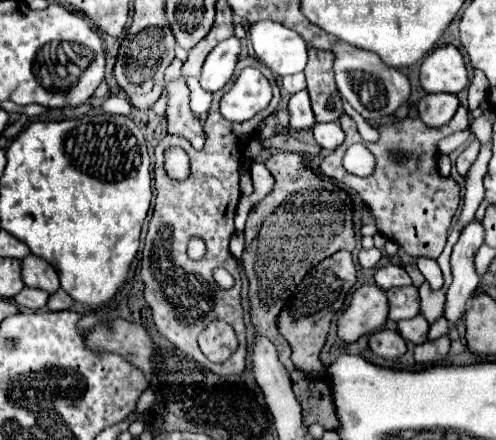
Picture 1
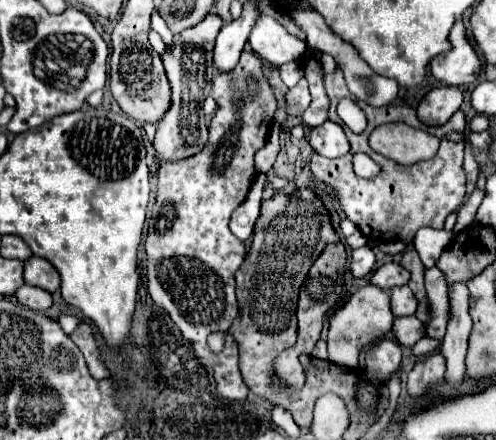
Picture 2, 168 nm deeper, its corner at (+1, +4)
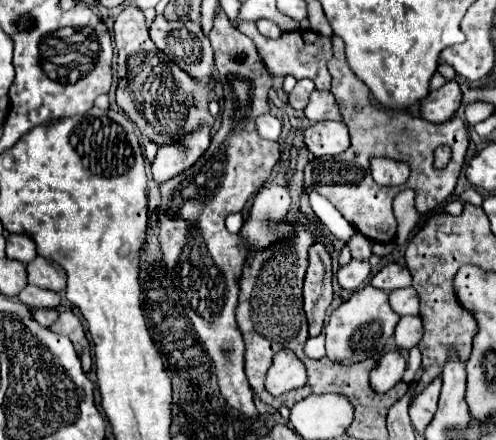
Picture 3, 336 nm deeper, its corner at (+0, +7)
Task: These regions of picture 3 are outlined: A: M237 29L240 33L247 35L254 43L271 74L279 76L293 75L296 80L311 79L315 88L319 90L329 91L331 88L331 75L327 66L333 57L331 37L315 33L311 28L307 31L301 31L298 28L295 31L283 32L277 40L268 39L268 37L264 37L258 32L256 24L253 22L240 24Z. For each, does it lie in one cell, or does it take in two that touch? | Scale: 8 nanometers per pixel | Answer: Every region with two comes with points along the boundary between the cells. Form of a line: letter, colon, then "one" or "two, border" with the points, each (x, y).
A: one

